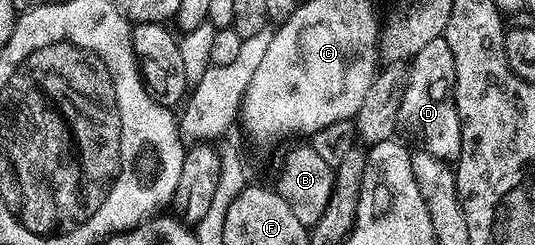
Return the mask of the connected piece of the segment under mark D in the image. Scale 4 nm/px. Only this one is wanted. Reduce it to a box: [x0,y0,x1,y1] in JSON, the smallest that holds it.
[397,37,462,161]

